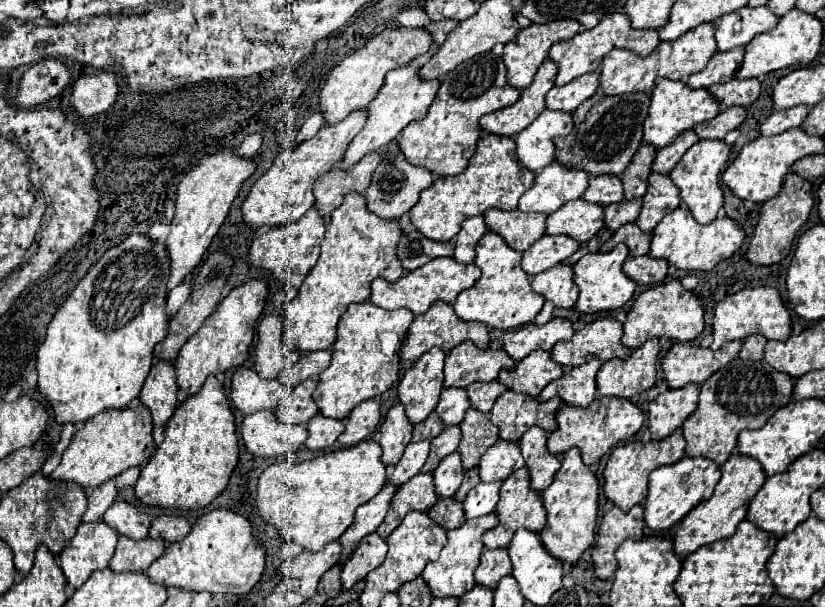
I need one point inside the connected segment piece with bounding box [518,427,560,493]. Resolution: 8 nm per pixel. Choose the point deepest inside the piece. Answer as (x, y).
(542, 465)

